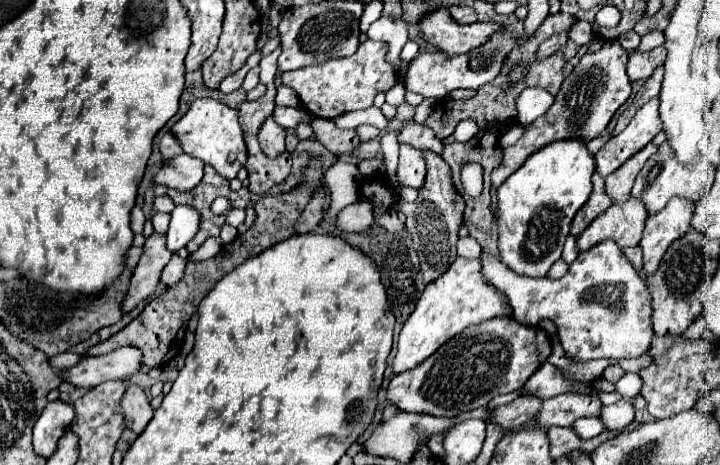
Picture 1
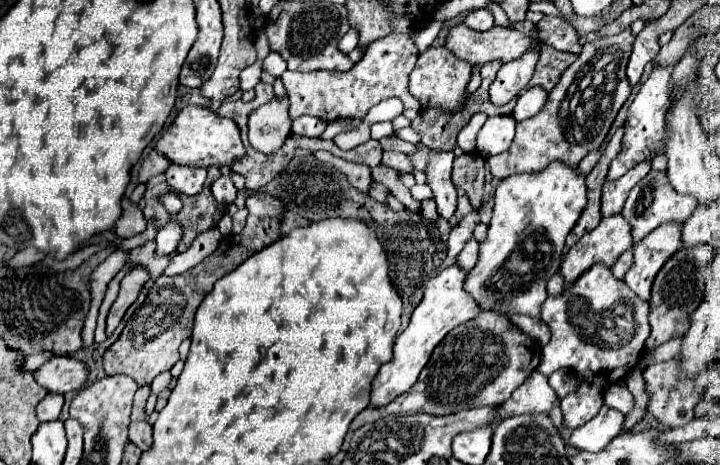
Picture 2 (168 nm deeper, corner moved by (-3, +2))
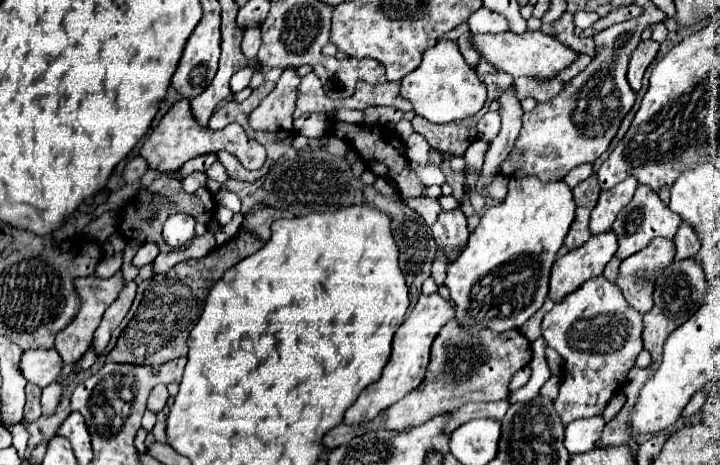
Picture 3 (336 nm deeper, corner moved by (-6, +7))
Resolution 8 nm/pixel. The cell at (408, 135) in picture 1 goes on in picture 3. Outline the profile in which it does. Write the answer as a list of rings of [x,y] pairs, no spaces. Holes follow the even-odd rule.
[[[460,207],[452,211],[442,211],[438,215],[438,221],[432,225],[432,235],[440,247],[448,251],[448,259],[452,259],[454,251],[462,251],[468,241],[468,229],[466,229],[466,215]]]

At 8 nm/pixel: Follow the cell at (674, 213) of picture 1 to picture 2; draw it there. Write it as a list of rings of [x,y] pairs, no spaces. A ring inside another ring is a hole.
[[[663,224],[653,230],[645,240],[633,246],[633,266],[625,274],[625,284],[637,294],[637,298],[647,300],[651,294],[651,284],[663,264],[681,248],[681,224]]]

